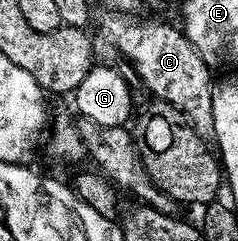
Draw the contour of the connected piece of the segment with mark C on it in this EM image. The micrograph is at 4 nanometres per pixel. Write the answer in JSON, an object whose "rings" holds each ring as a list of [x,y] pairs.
{"rings":[[[111,17],[107,27],[111,30],[111,35],[115,38],[115,43],[119,46],[119,51],[124,55],[126,62],[131,65],[139,75],[139,82],[145,88],[155,94],[156,100],[162,101],[176,107],[178,111],[186,117],[191,128],[199,135],[211,137],[215,134],[215,122],[213,121],[213,86],[212,68],[207,66],[206,61],[201,57],[201,53],[197,53],[197,49],[193,49],[193,45],[187,40],[186,35],[178,26],[170,27],[167,23],[158,23],[155,19],[135,19],[139,17],[127,17],[122,23],[122,18]]]}

